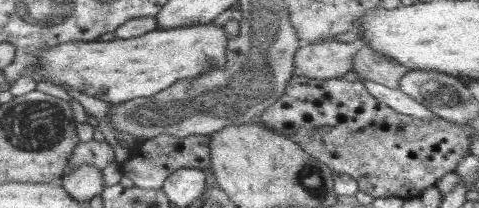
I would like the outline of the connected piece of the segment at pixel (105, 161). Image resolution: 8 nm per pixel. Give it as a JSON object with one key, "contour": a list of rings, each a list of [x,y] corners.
{"contour":[[[95,139],[89,142],[80,141],[68,158],[68,163],[62,172],[61,179],[63,179],[63,176],[68,174],[70,170],[74,170],[74,168],[78,166],[90,164],[91,166],[96,166],[99,170],[103,170],[113,161],[113,149],[107,141],[99,142],[95,141]]]}

